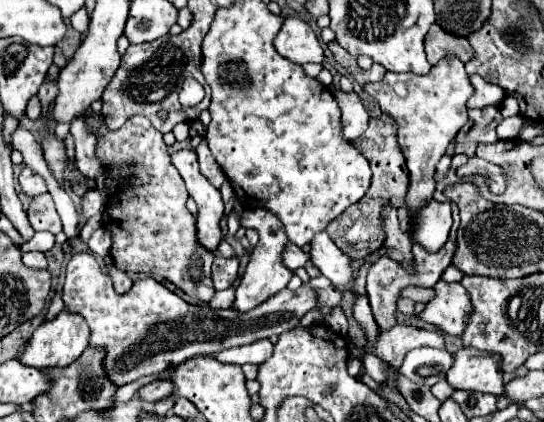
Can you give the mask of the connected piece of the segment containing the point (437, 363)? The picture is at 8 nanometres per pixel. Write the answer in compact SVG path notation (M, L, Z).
M413 349L405 355L399 373L411 379L413 383L423 383L427 387L445 379L447 369L451 367L451 353L441 349Z

